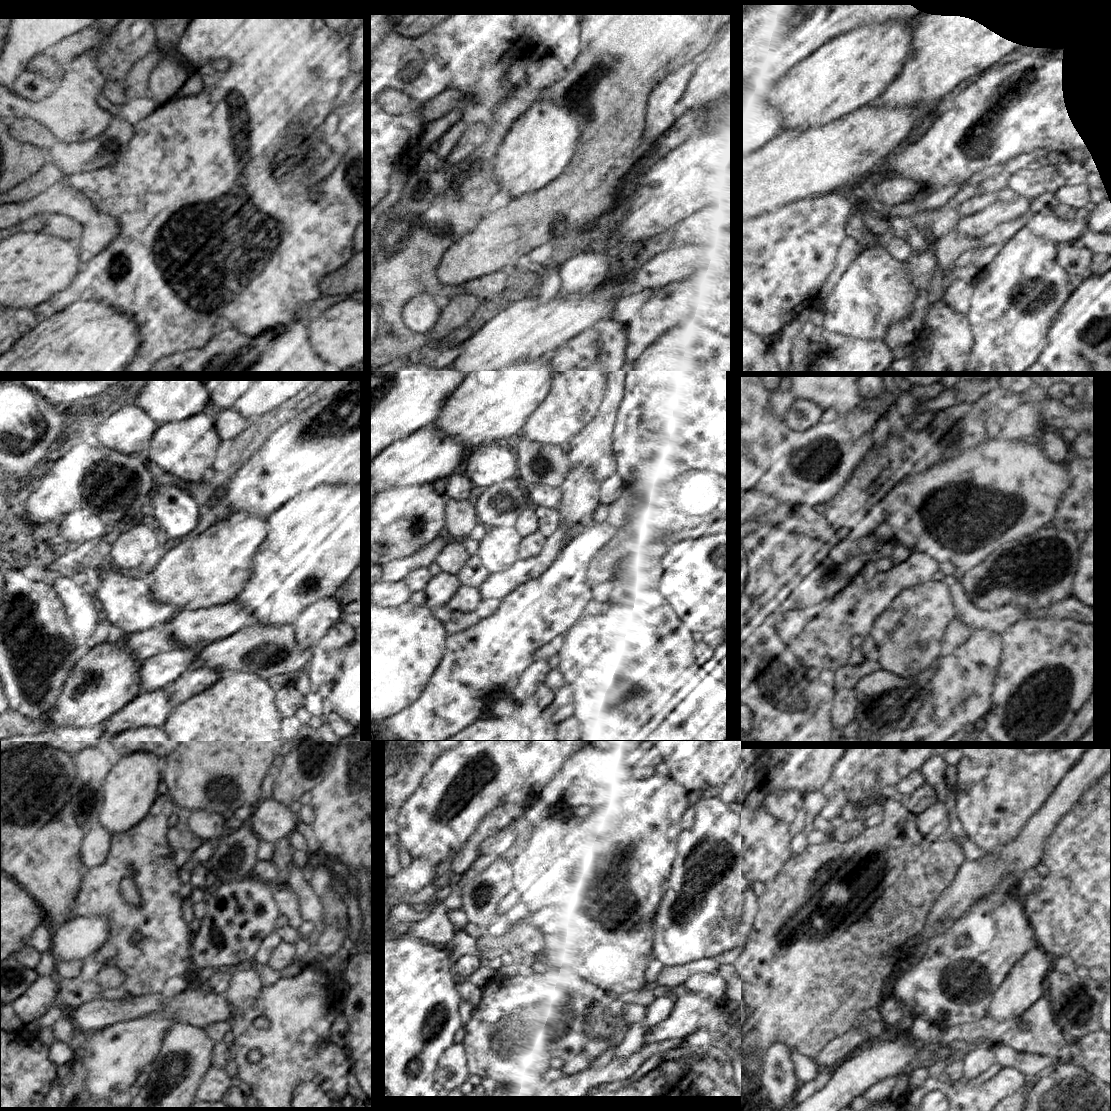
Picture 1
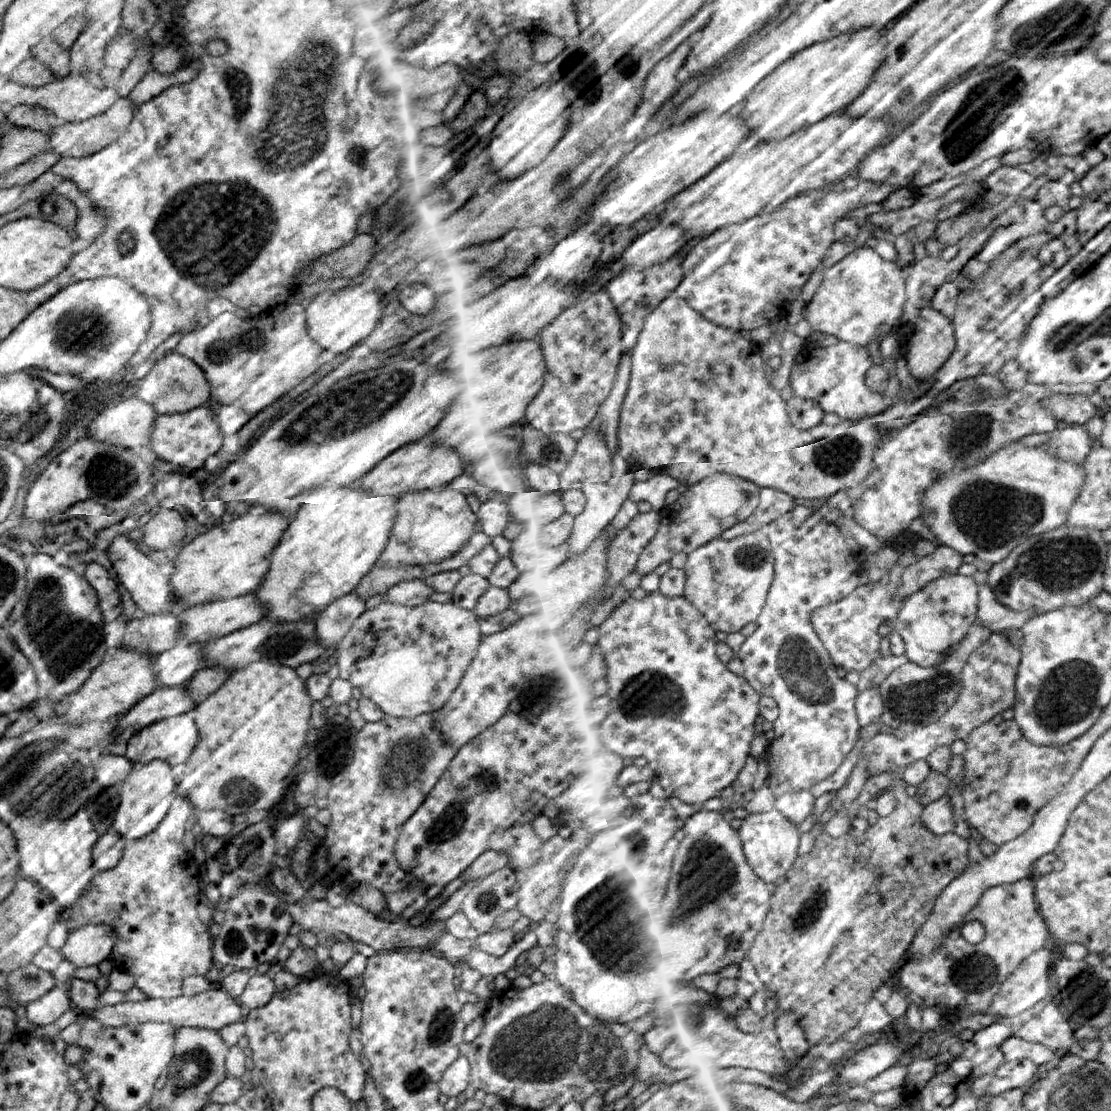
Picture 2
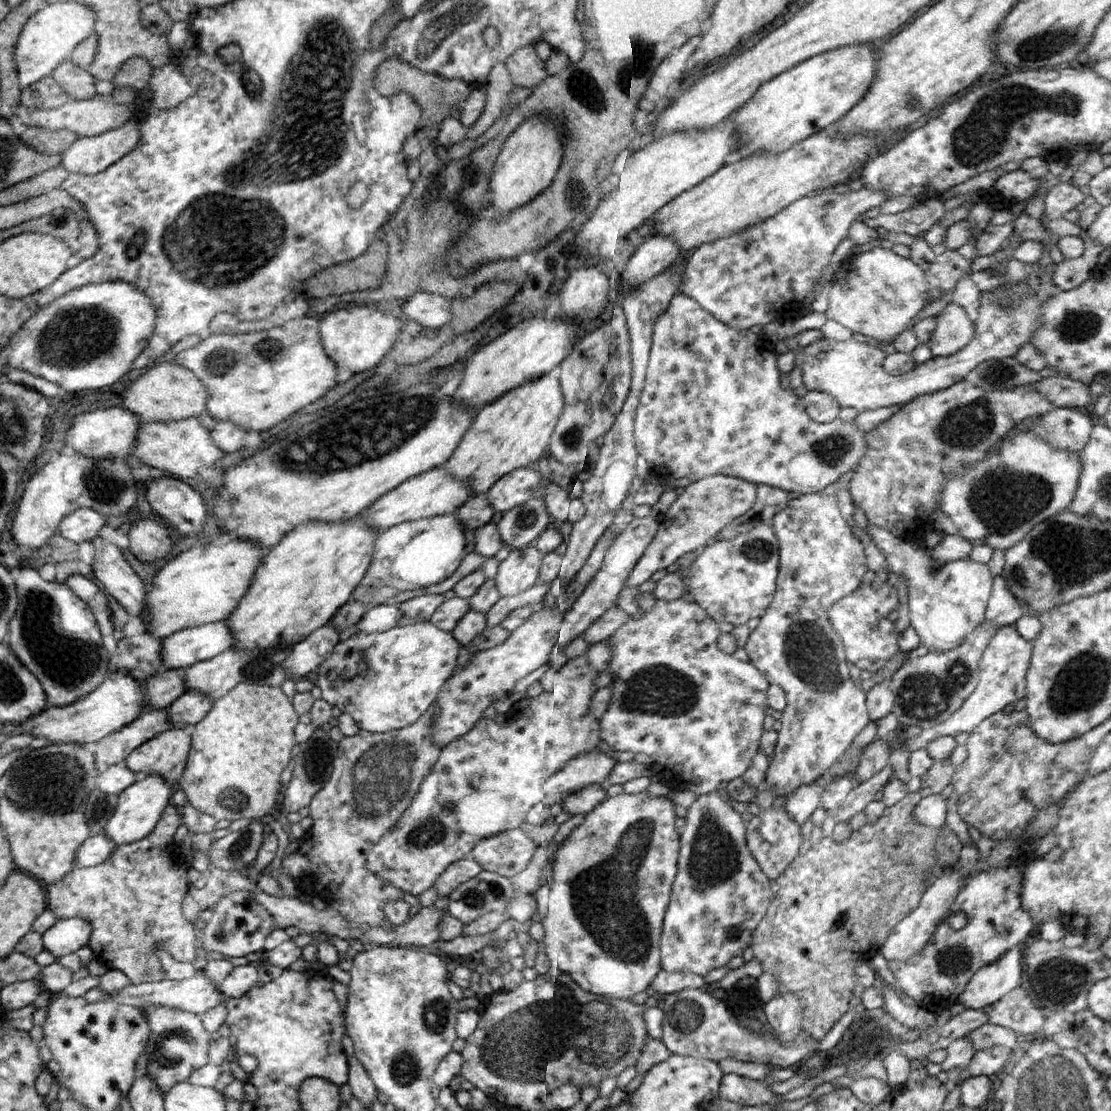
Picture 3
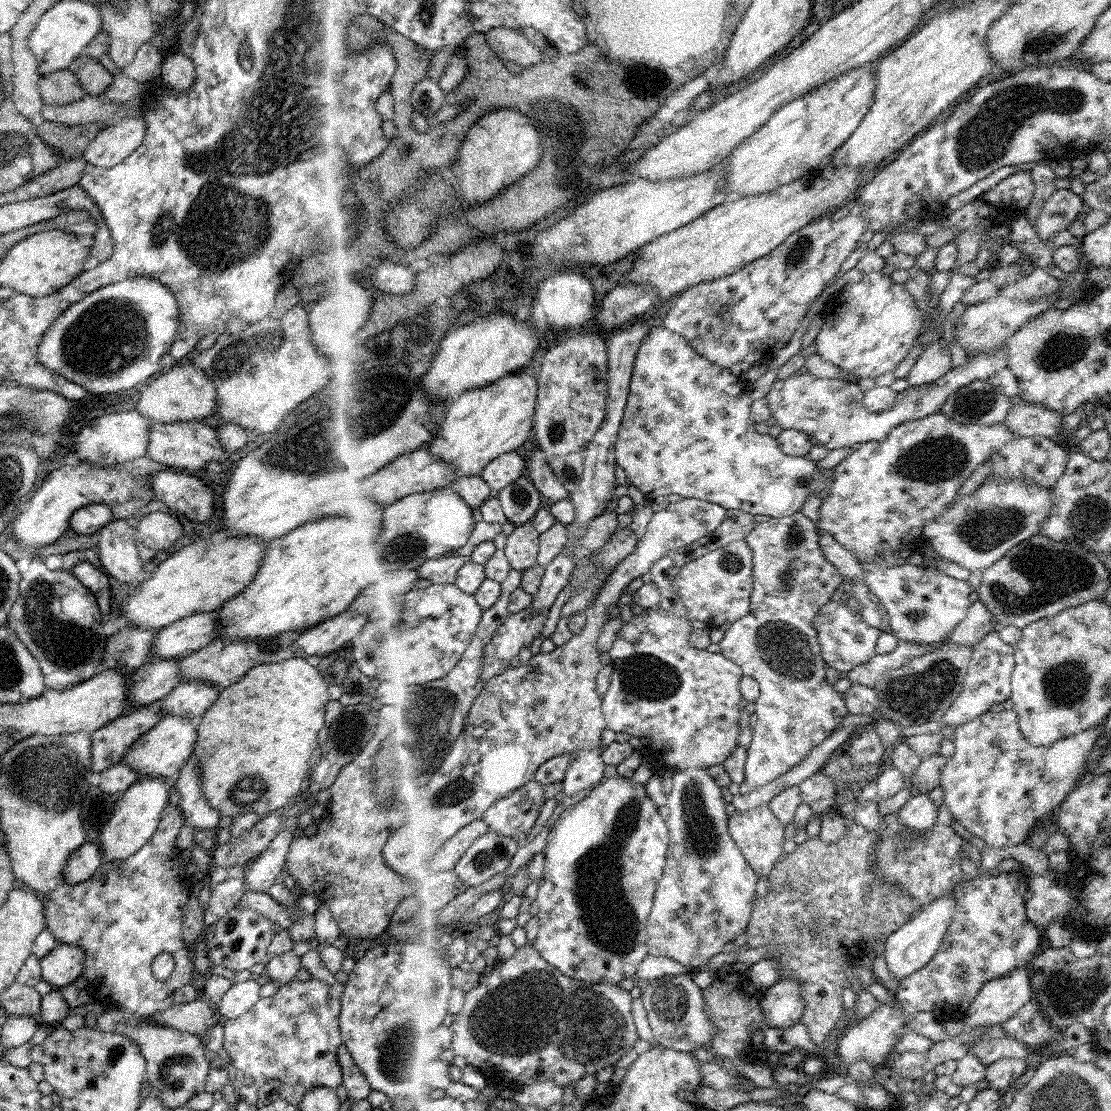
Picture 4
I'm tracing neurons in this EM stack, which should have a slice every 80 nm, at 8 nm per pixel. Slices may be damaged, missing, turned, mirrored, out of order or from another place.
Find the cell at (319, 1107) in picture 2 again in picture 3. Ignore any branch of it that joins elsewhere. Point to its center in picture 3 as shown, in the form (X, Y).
(320, 1098)

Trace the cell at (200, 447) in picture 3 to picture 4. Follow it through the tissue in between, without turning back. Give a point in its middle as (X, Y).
(188, 445)

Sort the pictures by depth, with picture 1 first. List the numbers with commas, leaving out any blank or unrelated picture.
1, 2, 3, 4

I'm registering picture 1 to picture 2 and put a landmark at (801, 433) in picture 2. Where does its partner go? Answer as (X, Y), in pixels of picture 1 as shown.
(798, 436)

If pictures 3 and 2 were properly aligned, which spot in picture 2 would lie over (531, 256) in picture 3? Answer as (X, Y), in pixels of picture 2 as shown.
(513, 234)

